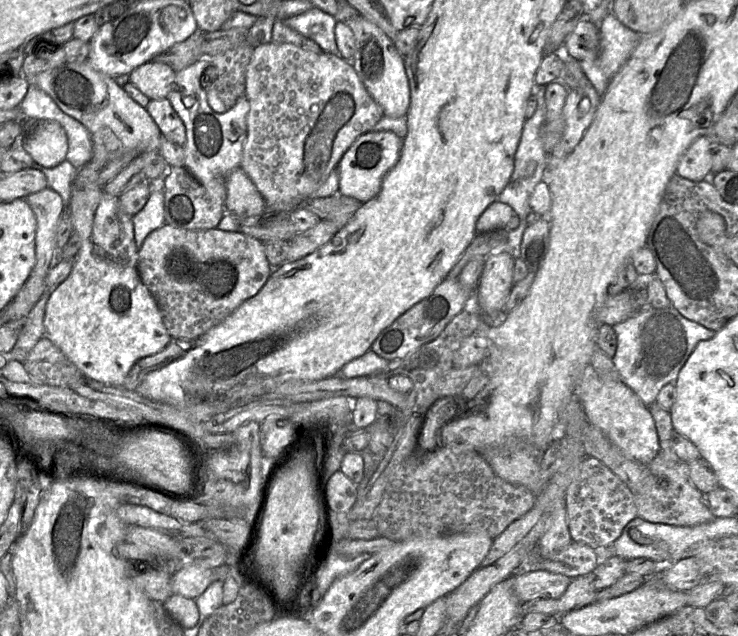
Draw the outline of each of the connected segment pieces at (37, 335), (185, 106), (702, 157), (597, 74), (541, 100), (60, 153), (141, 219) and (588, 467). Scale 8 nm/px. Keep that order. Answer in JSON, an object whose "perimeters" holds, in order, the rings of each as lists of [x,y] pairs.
{"perimeters":[[[[46,288],[39,301],[26,316],[26,322],[14,347],[9,353],[5,354],[8,360],[13,359],[24,363],[32,348],[45,336],[44,316],[46,304],[53,291],[54,289],[50,291]]],[[[206,60],[197,62],[176,72],[175,80],[167,99],[182,119],[186,128],[184,166],[208,191],[217,204],[225,204],[226,178],[230,171],[240,168],[243,146],[247,138],[246,118],[250,104],[245,95],[223,113],[215,112],[208,104],[201,77],[209,66]]],[[[707,136],[696,138],[681,156],[676,174],[691,181],[702,181],[711,177],[711,149],[713,143]]],[[[609,12],[600,24],[600,53],[596,61],[581,61],[580,66],[597,93],[602,96],[609,80],[629,59],[641,35],[623,25]]],[[[536,84],[533,85],[533,95],[536,97],[537,107],[532,117],[527,119],[523,125],[522,135],[514,156],[513,173],[508,184],[497,198],[497,202],[509,205],[520,220],[520,224],[516,229],[506,230],[505,236],[506,243],[509,247],[509,253],[514,259],[519,258],[523,234],[528,227],[526,219],[532,212],[529,205],[529,197],[535,186],[542,181],[543,171],[547,165],[547,153],[544,150],[539,135],[541,125],[546,116],[545,87],[546,86],[537,86]]],[[[57,121],[25,122],[25,136],[21,139],[25,151],[43,167],[53,168],[66,160],[68,139]]],[[[164,177],[149,182],[151,194],[146,205],[133,216],[136,247],[139,250],[146,237],[165,224]]],[[[586,457],[566,493],[567,523],[571,538],[596,550],[612,545],[625,526],[635,519],[637,508],[633,493],[606,465],[595,457]]]]}

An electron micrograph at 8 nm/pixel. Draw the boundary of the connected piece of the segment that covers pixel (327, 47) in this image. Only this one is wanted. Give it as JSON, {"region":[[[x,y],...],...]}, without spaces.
{"region":[[[312,7],[303,14],[285,19],[285,24],[313,40],[323,52],[339,56],[334,29],[335,18],[319,8]]]}

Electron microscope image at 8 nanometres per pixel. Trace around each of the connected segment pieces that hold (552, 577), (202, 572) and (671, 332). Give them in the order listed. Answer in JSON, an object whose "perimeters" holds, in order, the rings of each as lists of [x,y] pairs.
{"perimeters":[[[[547,571],[516,573],[513,590],[522,604],[540,599],[559,599],[568,589],[572,578]]],[[[188,564],[172,574],[173,594],[195,599],[214,581],[213,568]]],[[[672,305],[664,309],[647,307],[612,327],[617,336],[617,350],[612,361],[622,382],[648,408],[656,402],[663,386],[675,383],[680,370],[697,344],[711,339],[716,333],[688,320]]]]}

